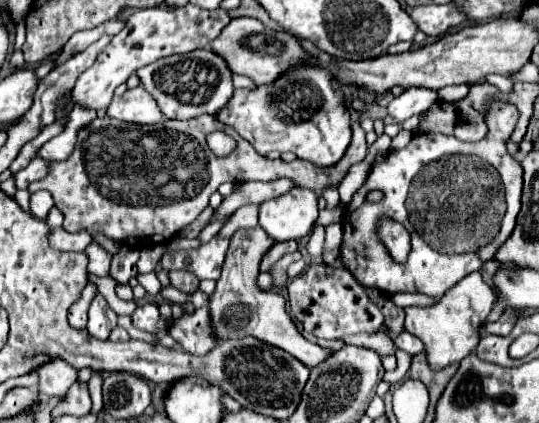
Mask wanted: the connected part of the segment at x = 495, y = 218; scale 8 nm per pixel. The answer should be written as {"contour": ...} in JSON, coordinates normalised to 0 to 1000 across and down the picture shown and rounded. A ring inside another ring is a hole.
{"contour":[[[905,234],[898,267],[902,267],[905,319],[891,333],[857,338],[842,319],[768,314],[764,333],[750,352],[724,357],[720,371],[690,400],[690,409],[686,409],[690,423],[679,428],[668,442],[668,452],[653,466],[653,475],[638,504],[638,527],[635,527],[638,565],[631,579],[631,612],[638,617],[642,636],[660,655],[660,664],[672,678],[712,688],[716,697],[727,697],[738,688],[757,688],[757,693],[787,693],[798,702],[820,702],[857,655],[891,636],[905,612],[913,612],[917,598],[924,593],[924,584],[946,560],[946,551],[954,541],[954,518],[965,499],[968,390],[950,366],[942,366],[939,333],[961,286],[961,258],[939,239]],[[690,447],[701,447],[712,456],[709,475],[701,475],[701,480],[679,475],[679,466]],[[709,508],[735,518],[764,556],[764,593],[750,626],[731,622],[724,612],[724,603],[709,589],[709,574],[698,565],[694,532],[698,532],[698,518],[705,518]],[[935,508],[942,508],[942,527],[931,527]]]}

